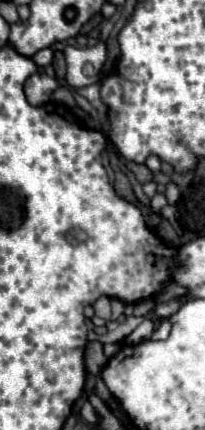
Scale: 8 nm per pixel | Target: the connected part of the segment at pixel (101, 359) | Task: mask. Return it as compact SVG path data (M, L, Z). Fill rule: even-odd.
M89 342L85 350L85 366L91 374L99 374L103 364L107 364L107 356L103 354L103 344L101 342Z

